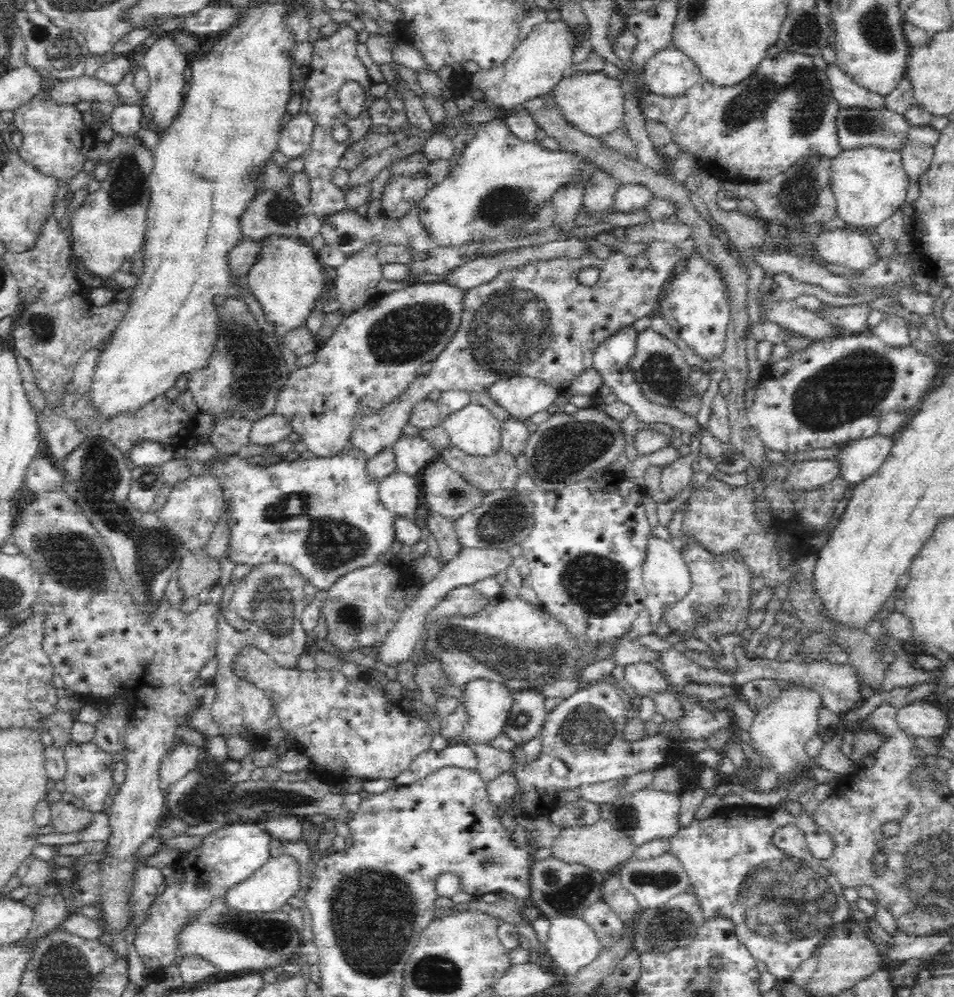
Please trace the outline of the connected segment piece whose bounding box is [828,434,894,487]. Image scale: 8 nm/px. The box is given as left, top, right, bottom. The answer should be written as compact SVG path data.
M876 434L844 443L828 458L836 465L836 478L851 487L876 472L888 456L894 444L893 439Z

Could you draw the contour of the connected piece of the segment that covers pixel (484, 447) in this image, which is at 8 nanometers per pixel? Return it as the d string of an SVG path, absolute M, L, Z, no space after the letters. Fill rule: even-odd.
M468 401L442 419L453 445L469 454L495 454L501 444L501 429L496 415L481 404Z

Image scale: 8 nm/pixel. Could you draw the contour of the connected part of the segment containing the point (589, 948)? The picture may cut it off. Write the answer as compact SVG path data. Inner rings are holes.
M556 914L548 917L550 922L548 938L545 943L547 952L552 956L554 966L564 979L577 974L584 966L596 958L601 948L597 933L587 924L581 916Z

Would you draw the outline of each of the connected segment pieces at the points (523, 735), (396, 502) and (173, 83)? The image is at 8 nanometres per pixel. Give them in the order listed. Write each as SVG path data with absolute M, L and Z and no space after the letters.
M513 691L508 716L504 720L501 733L514 744L536 737L544 724L543 696L533 691Z
M394 471L376 483L378 499L393 514L412 514L417 508L418 492L414 475Z
M166 30L166 32L158 34L146 50L141 50L143 51L143 62L139 64L147 70L149 76L149 92L146 96L148 103L147 117L161 128L164 128L174 118L180 106L183 105L181 95L185 85L183 74L189 61L184 57L182 47L177 46L177 43L178 40L174 33Z

